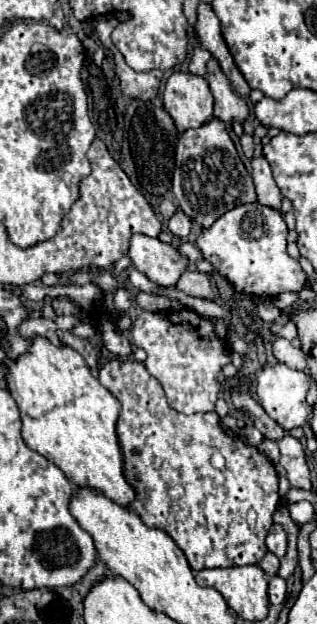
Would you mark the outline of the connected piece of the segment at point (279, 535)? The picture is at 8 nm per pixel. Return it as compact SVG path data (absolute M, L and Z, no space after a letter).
M274 523L268 531L268 537L266 537L266 547L268 551L272 551L276 557L284 557L286 553L286 533L282 529L282 525Z

